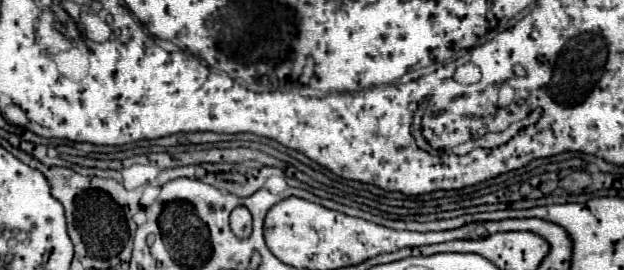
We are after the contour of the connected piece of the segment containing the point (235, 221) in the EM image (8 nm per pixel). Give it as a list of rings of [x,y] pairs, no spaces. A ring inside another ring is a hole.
[[[238,206],[238,208],[232,210],[230,228],[232,228],[234,236],[240,238],[240,240],[244,240],[244,238],[248,238],[252,234],[252,216],[244,206]]]

